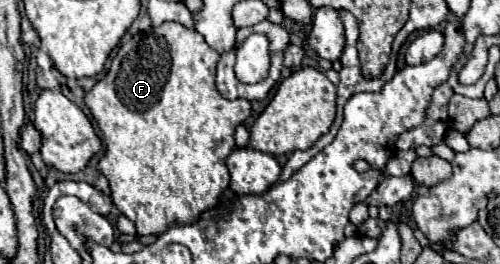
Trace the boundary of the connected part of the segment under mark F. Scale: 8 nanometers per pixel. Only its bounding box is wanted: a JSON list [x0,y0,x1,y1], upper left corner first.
[84,22,252,236]

